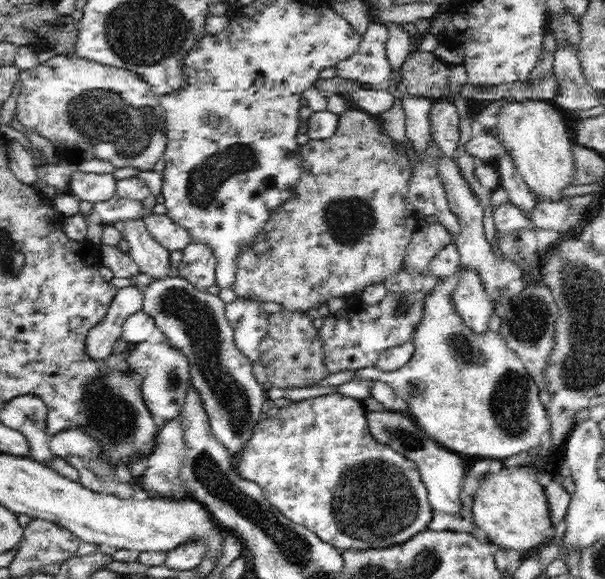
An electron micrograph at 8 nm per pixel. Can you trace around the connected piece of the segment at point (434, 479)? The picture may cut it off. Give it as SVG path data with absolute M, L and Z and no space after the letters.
M374 411L367 415L372 434L376 440L382 444L389 444L418 465L424 484L427 486L429 502L433 509L450 516L452 520L465 518L460 490L464 486L469 464L464 464L464 458L460 454L456 454L456 451L452 452L442 448L441 443L430 438L426 431L405 412Z

